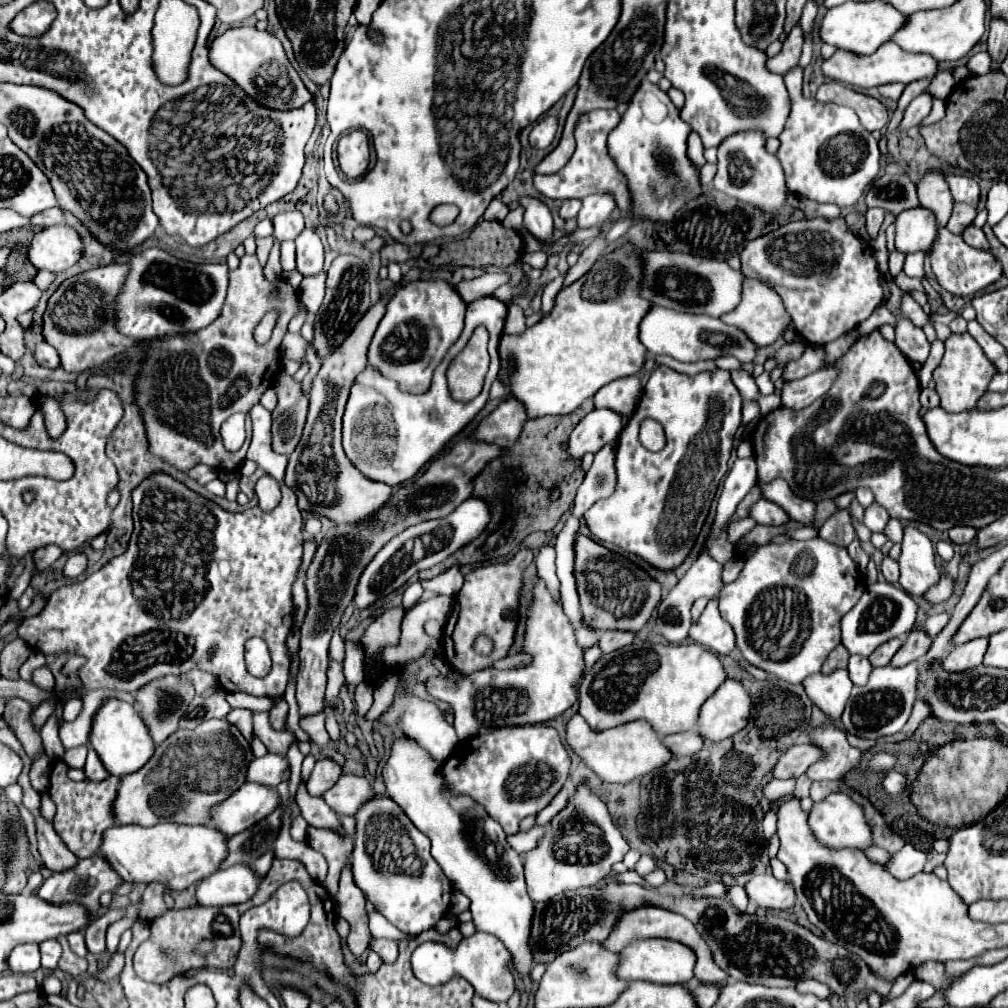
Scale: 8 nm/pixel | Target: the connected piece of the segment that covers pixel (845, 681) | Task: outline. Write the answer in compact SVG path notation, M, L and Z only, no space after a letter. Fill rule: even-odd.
M834 671L830 675L816 673L812 677L806 677L802 681L806 695L810 701L830 719L830 721L840 721L842 711L846 707L846 699L850 697L852 691L852 681L848 677L848 671Z

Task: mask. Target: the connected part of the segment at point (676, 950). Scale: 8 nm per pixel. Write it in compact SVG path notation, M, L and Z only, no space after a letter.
M640 939L630 943L622 953L622 963L618 975L626 981L652 981L652 983L688 983L694 977L696 953L684 943L676 943L672 939Z

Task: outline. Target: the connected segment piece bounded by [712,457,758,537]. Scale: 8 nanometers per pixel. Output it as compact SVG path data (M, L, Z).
M744 457L736 459L728 475L724 477L724 489L718 501L718 511L712 527L712 537L720 535L728 521L734 515L734 509L738 509L738 503L750 493L750 489L756 485L758 475L756 475L756 463L754 457Z

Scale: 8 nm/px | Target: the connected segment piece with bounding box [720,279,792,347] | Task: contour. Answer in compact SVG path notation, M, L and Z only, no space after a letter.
M746 279L740 305L734 311L722 315L720 319L728 325L740 327L746 335L750 335L754 343L758 343L758 347L768 347L776 343L784 335L784 331L792 327L792 319L790 315L786 315L786 307L782 307L782 299L778 299L778 293L760 279Z

